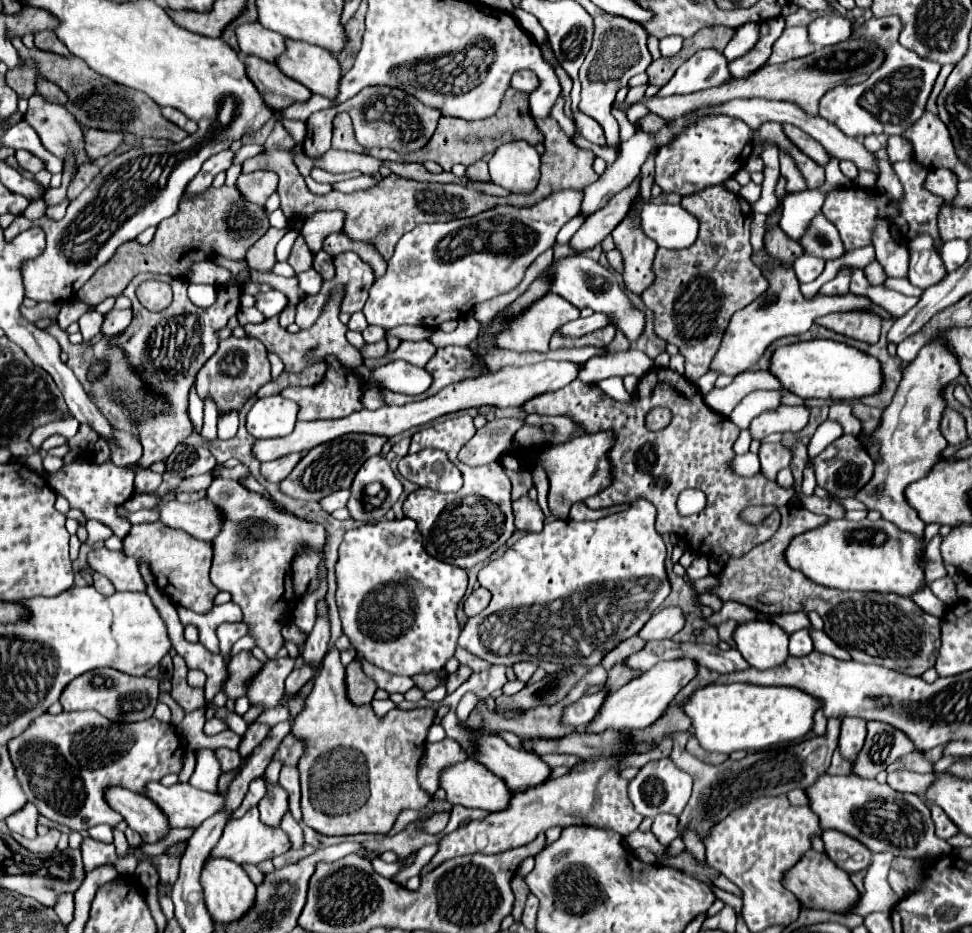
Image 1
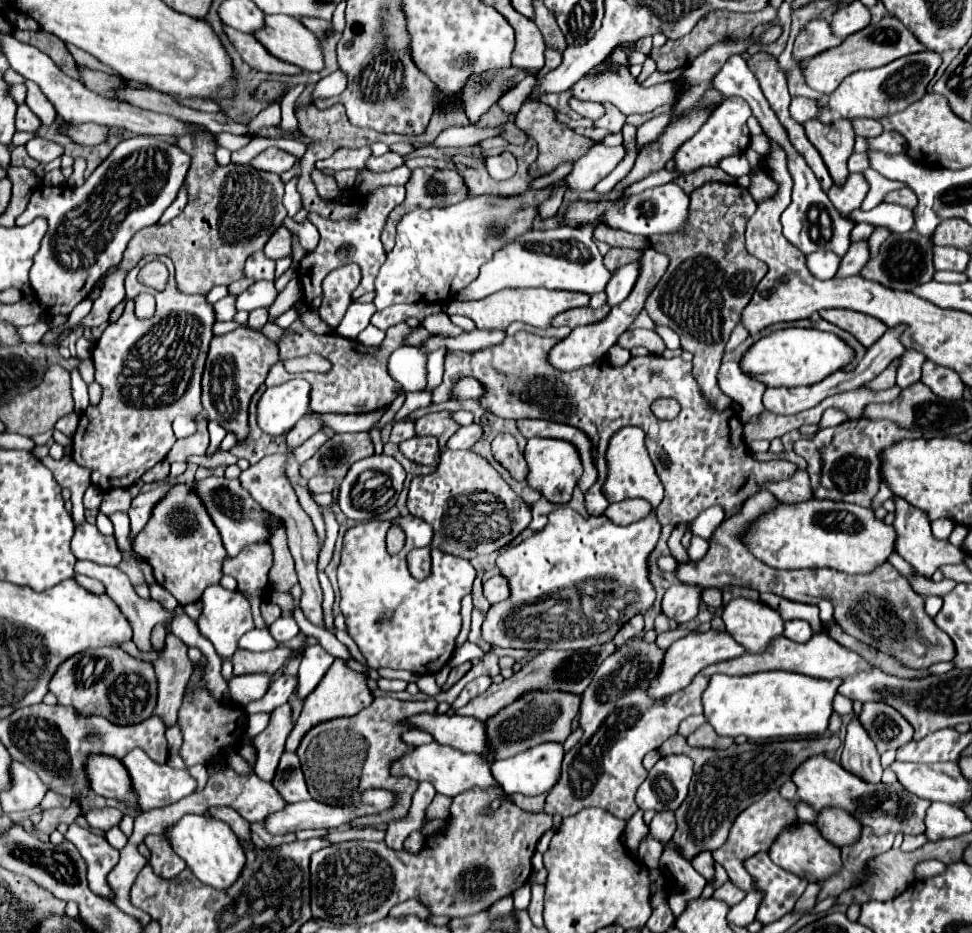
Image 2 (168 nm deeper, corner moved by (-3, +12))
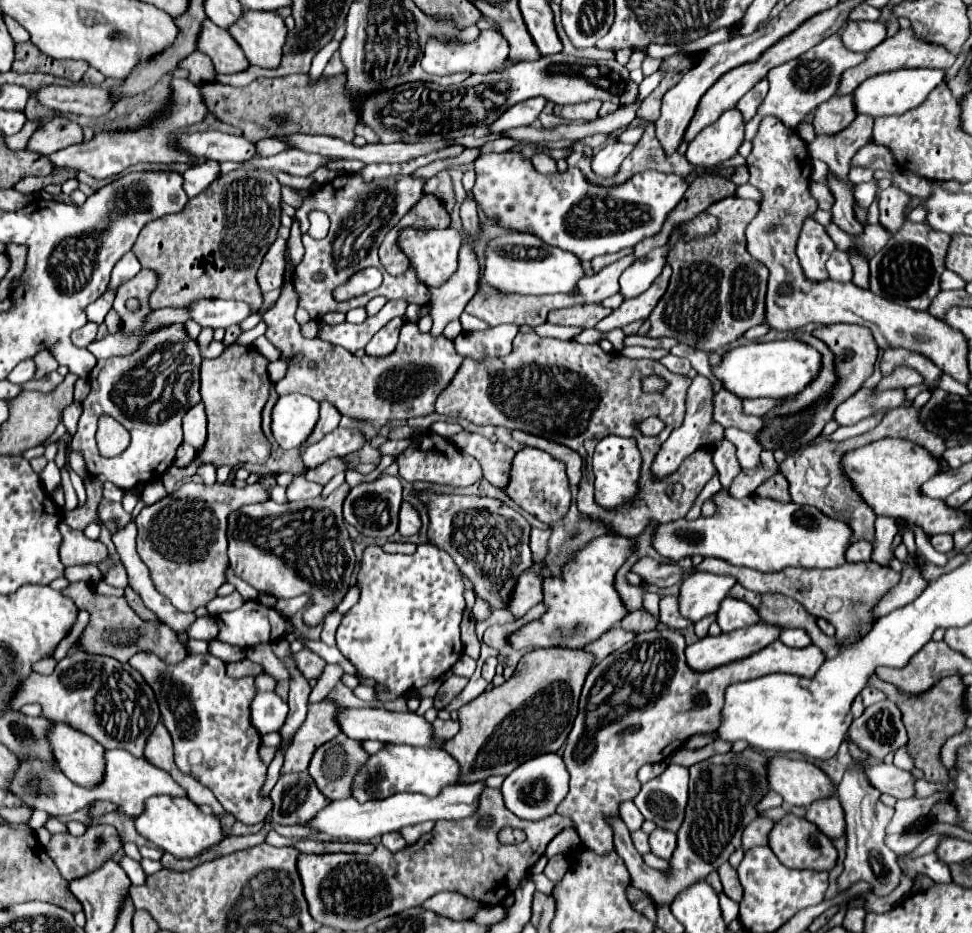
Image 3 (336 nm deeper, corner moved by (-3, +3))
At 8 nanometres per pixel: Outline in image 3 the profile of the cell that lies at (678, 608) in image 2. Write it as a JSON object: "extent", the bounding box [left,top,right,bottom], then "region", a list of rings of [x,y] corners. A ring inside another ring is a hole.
{"extent":[680,571,736,623],"region":[[[692,571],[680,591],[680,613],[694,623],[718,611],[720,601],[734,587],[736,579],[728,575],[712,575],[708,571]]]}

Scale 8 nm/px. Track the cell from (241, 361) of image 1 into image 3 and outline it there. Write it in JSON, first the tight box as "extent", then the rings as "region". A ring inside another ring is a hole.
{"extent":[190,345,272,471],"region":[[[230,345],[224,349],[224,353],[218,359],[206,359],[200,365],[200,397],[206,405],[206,415],[208,415],[208,437],[204,443],[204,449],[200,449],[190,463],[194,471],[204,465],[212,463],[214,467],[234,467],[236,463],[266,463],[270,457],[270,443],[262,431],[262,409],[268,401],[272,381],[268,377],[268,361],[254,349],[254,347],[238,347]]]}

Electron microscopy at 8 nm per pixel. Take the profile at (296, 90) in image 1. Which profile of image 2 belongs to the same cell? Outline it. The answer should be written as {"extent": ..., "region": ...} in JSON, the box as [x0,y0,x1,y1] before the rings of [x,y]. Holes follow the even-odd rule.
{"extent":[224,26,302,76],"region":[[[224,26],[224,30],[226,30],[230,42],[236,46],[236,50],[240,52],[240,56],[244,58],[244,62],[248,66],[252,66],[254,70],[268,72],[268,74],[286,74],[286,76],[302,72],[298,66],[286,64],[286,62],[278,60],[278,58],[272,58],[272,54],[252,34],[236,32],[236,30],[228,28],[228,26]]]}

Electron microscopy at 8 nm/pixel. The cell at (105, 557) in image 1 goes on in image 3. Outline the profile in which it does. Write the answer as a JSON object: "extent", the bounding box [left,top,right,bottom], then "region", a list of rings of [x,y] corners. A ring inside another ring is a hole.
{"extent":[58,523,106,565],"region":[[[66,523],[58,525],[62,533],[60,545],[60,561],[68,565],[98,565],[106,561],[106,547],[100,541],[86,539],[82,531],[74,531]]]}

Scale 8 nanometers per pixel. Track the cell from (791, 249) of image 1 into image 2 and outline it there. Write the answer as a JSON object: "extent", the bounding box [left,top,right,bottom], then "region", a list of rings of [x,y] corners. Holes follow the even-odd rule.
{"extent":[748,171,778,203],"region":[[[752,171],[750,174],[751,184],[748,191],[752,194],[754,200],[758,203],[774,196],[778,185],[764,171]]]}

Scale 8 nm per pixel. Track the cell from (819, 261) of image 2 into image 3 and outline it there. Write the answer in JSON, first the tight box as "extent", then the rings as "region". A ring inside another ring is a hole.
{"extent":[826,249,852,281],"region":[[[840,249],[832,251],[830,259],[826,261],[826,269],[832,281],[852,281],[852,265],[848,261],[848,255]]]}

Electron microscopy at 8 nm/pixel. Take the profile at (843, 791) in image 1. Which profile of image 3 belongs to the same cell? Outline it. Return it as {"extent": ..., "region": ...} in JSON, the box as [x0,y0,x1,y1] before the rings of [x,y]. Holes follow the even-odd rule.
{"extent":[768,755,836,807],"region":[[[778,755],[768,759],[768,783],[772,791],[780,793],[784,805],[790,807],[808,807],[816,799],[836,793],[828,775],[810,761]]]}

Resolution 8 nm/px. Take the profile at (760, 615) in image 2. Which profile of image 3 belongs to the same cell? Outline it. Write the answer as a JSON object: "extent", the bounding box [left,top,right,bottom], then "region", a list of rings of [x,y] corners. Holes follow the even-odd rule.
{"extent":[716,597,760,633],"region":[[[726,597],[722,603],[720,603],[720,609],[716,613],[716,623],[720,625],[720,629],[724,633],[730,633],[734,629],[740,629],[740,627],[748,627],[748,625],[754,625],[758,623],[760,617],[756,613],[754,607],[750,607],[748,603],[736,599],[736,597]]]}

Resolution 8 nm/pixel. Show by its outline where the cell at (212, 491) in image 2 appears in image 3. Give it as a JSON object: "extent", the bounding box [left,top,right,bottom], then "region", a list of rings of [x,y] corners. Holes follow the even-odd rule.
{"extent":[228,483,356,627],"region":[[[348,483],[340,485],[328,497],[314,497],[312,501],[296,501],[296,503],[276,503],[272,499],[256,505],[246,505],[240,511],[232,513],[228,519],[228,557],[230,567],[250,583],[260,593],[270,593],[278,599],[290,599],[298,595],[308,595],[310,605],[304,609],[304,623],[314,627],[324,621],[328,613],[332,613],[348,589],[352,587],[354,567],[356,567],[356,553],[352,547],[352,539],[348,535],[344,517],[342,517],[342,503],[352,489]]]}

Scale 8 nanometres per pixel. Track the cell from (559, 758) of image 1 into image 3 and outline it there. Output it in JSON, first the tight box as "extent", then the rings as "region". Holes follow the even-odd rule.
{"extent":[502,753,568,821],"region":[[[544,753],[540,757],[534,757],[520,767],[516,767],[502,785],[502,797],[506,807],[520,819],[538,821],[552,813],[556,813],[556,807],[568,793],[568,769],[564,765],[564,759],[558,753]]]}

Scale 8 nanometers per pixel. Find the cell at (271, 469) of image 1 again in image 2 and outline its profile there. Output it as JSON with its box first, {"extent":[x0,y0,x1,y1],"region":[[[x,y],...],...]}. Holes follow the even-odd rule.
{"extent":[292,432,328,464],"region":[[[316,432],[314,436],[310,436],[304,444],[300,444],[300,446],[296,446],[296,450],[292,450],[292,454],[294,454],[294,458],[296,458],[296,462],[298,464],[302,464],[302,462],[306,462],[308,458],[312,458],[314,456],[314,452],[326,442],[328,438],[326,438],[326,434],[324,432]]]}

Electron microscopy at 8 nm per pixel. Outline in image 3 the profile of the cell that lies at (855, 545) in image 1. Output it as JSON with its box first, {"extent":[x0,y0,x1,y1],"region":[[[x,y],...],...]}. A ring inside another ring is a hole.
{"extent":[650,489,850,571],"region":[[[720,489],[710,499],[716,505],[714,515],[658,525],[650,539],[652,547],[670,561],[702,555],[758,571],[780,571],[784,567],[830,569],[844,563],[844,553],[850,547],[850,529],[846,523],[826,517],[816,507],[780,503],[758,495],[734,499],[728,489]]]}

